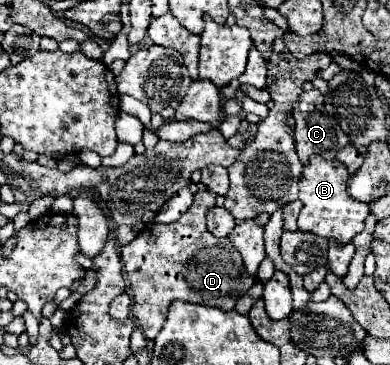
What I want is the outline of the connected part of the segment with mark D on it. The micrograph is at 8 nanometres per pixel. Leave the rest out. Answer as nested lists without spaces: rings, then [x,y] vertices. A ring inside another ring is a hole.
[[[205,219],[189,221],[181,235],[179,221],[169,225],[145,225],[131,243],[121,247],[121,261],[133,291],[133,317],[147,339],[155,339],[161,331],[171,301],[183,299],[231,311],[239,295],[255,283],[255,277],[247,275],[247,271],[245,277],[241,277],[243,261],[239,251],[233,249],[229,239],[213,237],[205,227]],[[179,271],[187,277],[179,277]]]

